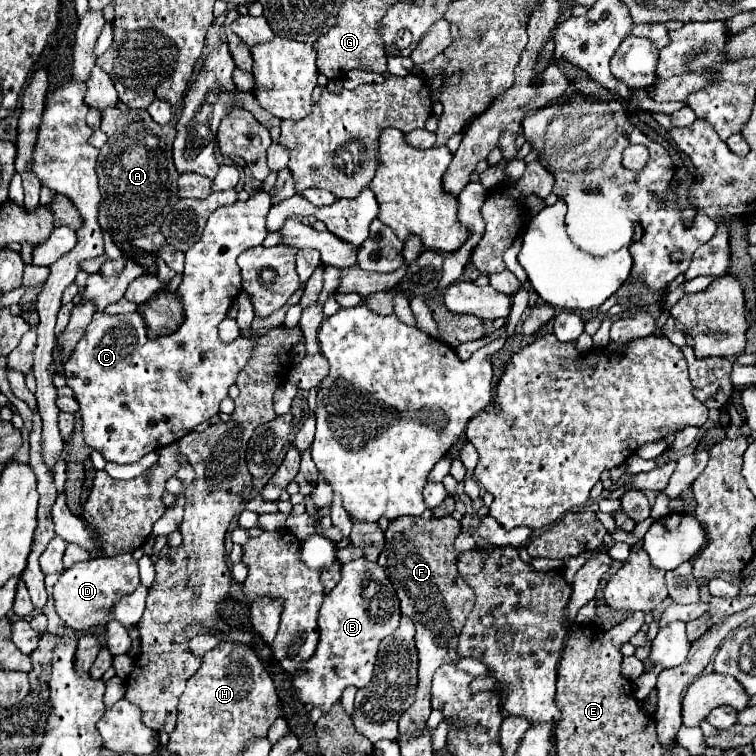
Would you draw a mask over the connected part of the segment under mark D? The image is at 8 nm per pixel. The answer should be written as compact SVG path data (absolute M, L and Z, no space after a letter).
M131 552L117 556L97 556L87 562L77 562L67 568L53 586L55 608L61 620L77 632L103 628L109 622L109 608L125 594L131 594L139 586L139 566Z

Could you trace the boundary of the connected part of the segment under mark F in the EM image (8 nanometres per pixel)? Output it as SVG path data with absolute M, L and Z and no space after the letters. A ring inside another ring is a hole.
M403 516L389 524L385 530L385 546L379 554L377 564L385 568L399 600L401 614L413 618L415 622L415 646L419 652L419 684L417 696L411 708L399 720L399 732L415 732L427 722L431 714L431 678L435 670L443 664L459 662L455 654L455 642L467 614L473 608L475 594L457 574L457 556L453 542L459 536L461 522L453 516L445 518L421 518Z

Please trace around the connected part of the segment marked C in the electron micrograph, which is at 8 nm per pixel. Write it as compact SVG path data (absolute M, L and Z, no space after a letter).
M257 192L245 202L235 202L231 206L221 206L215 210L205 226L199 242L195 242L185 252L185 272L176 294L183 302L183 324L173 334L163 334L157 338L147 336L147 324L139 312L109 316L105 312L95 312L91 324L87 326L77 348L65 364L67 386L73 388L75 398L81 406L83 436L85 442L103 452L105 460L117 464L131 464L161 446L177 442L197 424L209 420L219 412L219 402L227 396L231 384L239 370L247 364L251 348L255 342L249 338L237 338L231 344L223 344L217 336L219 322L227 316L229 306L241 288L241 270L237 266L237 256L257 246L265 240L267 228L263 226L265 216L271 208L271 196L267 192Z

